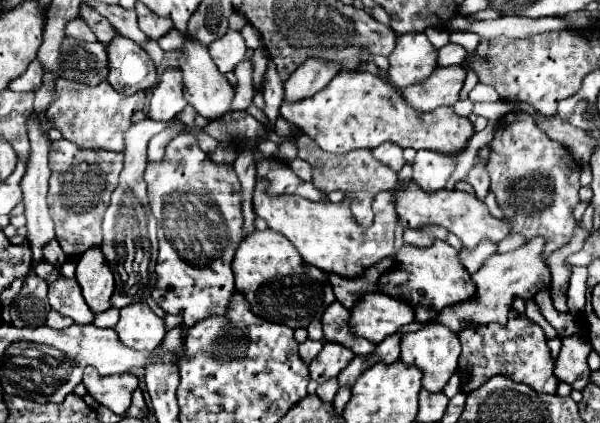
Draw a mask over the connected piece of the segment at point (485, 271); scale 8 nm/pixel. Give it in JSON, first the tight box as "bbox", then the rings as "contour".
{"bbox":[429,239,551,333],"contour":[[[531,239],[527,241],[523,247],[509,251],[509,253],[495,253],[491,255],[483,267],[473,275],[475,281],[475,297],[445,307],[433,321],[429,323],[439,323],[449,327],[451,331],[459,333],[469,325],[487,325],[487,323],[507,323],[507,313],[511,309],[513,297],[523,297],[523,299],[533,299],[533,295],[543,289],[549,287],[551,283],[551,275],[549,275],[549,267],[541,255],[543,249],[543,239]]]}

